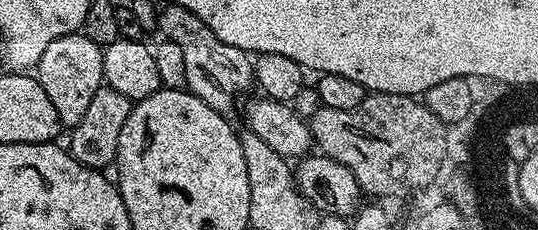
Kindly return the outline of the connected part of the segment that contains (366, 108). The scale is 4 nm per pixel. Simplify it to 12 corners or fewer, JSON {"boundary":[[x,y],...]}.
{"boundary":[[422,100],[321,106],[312,142],[364,194],[424,190],[441,124]]}

